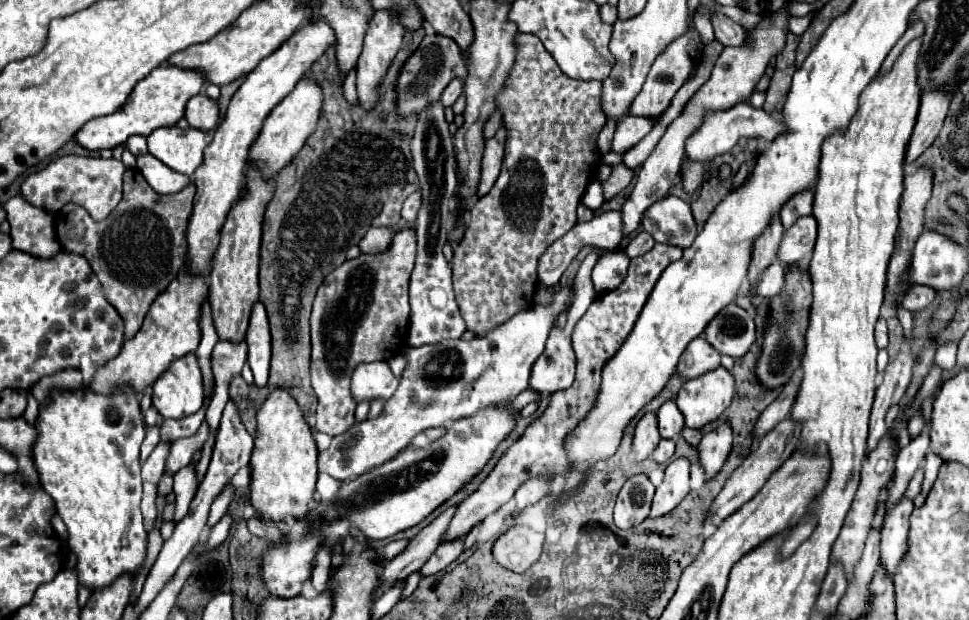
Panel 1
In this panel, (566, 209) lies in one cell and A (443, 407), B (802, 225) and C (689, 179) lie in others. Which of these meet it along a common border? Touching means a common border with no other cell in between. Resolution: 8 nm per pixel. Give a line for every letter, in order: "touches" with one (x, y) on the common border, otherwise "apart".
A: touches (505, 322)
B: apart
C: apart

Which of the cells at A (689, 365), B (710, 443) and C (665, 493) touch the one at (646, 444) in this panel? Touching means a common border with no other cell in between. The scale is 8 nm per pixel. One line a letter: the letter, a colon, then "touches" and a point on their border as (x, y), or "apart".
A: apart
B: apart
C: apart

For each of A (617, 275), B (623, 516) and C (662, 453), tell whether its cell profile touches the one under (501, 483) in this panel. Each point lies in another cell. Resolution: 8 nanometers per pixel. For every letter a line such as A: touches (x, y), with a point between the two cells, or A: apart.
A: touches (621, 282)
B: apart
C: apart

